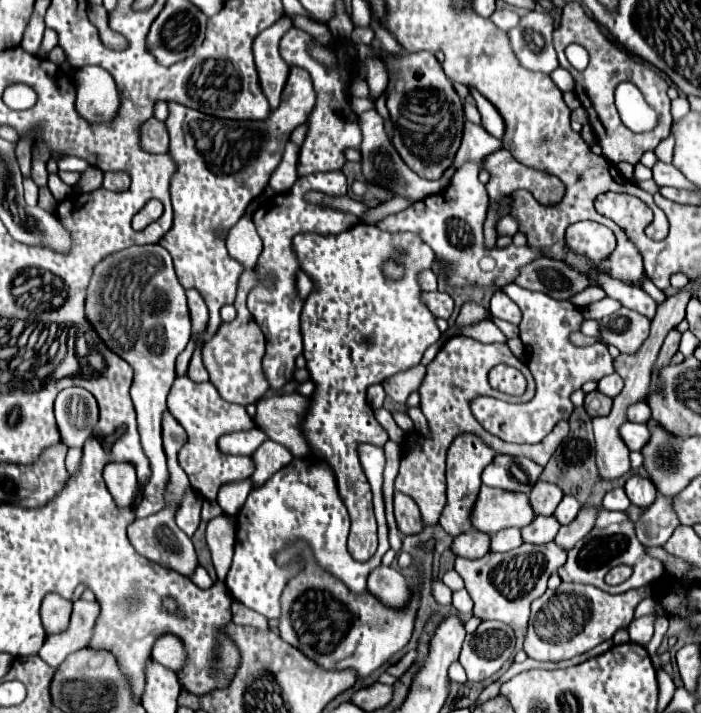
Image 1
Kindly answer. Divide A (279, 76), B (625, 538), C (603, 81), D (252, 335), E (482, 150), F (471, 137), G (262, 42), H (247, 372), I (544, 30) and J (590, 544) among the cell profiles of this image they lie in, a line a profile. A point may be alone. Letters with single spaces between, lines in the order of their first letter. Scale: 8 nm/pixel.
A G
B J
C
D H
E F
I

